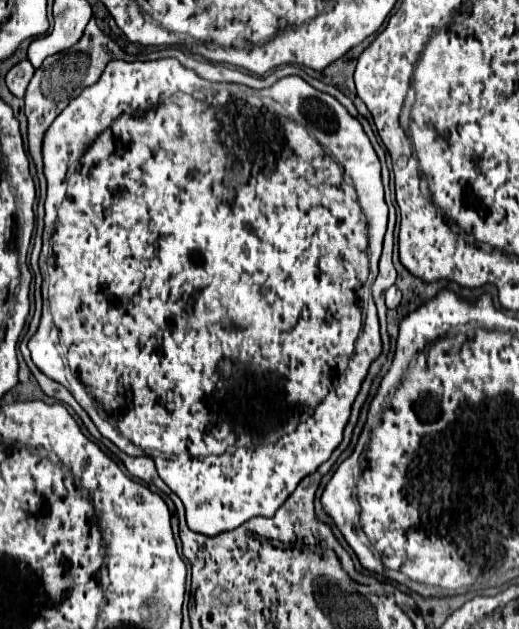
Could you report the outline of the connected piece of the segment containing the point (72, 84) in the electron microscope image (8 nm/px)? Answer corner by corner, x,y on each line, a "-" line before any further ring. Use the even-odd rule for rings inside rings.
91,20
85,28
85,34
83,38
71,46
69,50
65,52
59,52
59,54
53,54
49,58
45,58
45,62
41,64
39,70
35,70
35,76
31,78
29,82
29,88
27,88
27,94
25,94
25,116
27,116
27,122
29,122
29,128
27,128
27,148
29,148
29,154
33,158
35,163
37,177
39,181
39,199
36,210
36,221
35,221
35,236
32,253
30,255
30,267
33,272
35,281
35,312
29,323
28,330
19,343
19,351
25,360
27,366
31,371
31,364
35,364
31,360
30,352
28,349
28,342
30,338
35,334
39,326
43,299
41,295
41,286
43,278
39,268
39,256
42,250
42,234
44,230
44,203
46,198
47,182
43,170
43,158
41,158
41,142
43,142
43,134
47,130
47,126
61,114
61,110
69,104
69,100
73,100
75,96
81,94
83,88
95,84
99,80
99,76
103,74
107,62
115,60
115,58
125,58
125,52
111,40
107,38
95,24
95,20

